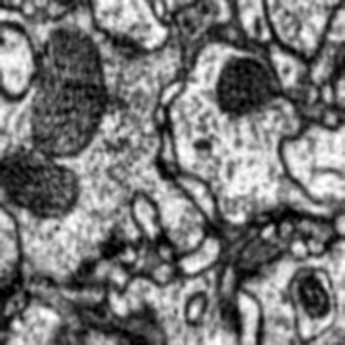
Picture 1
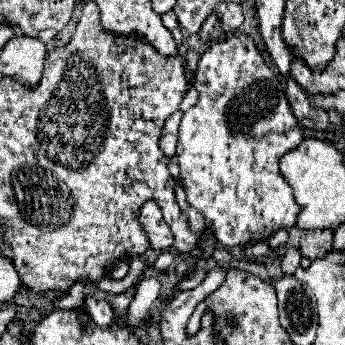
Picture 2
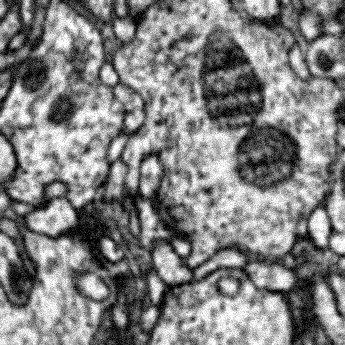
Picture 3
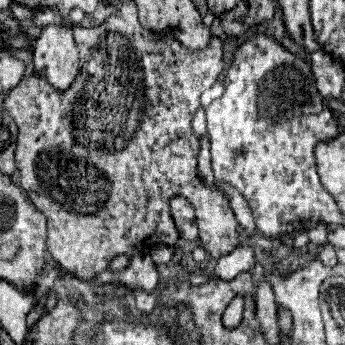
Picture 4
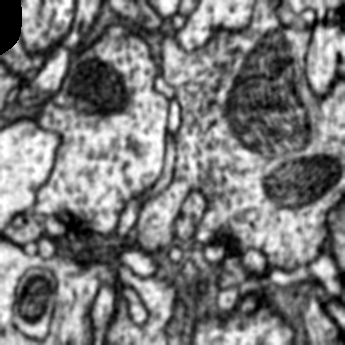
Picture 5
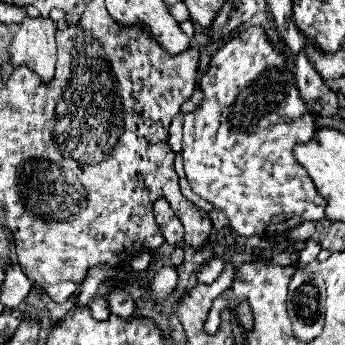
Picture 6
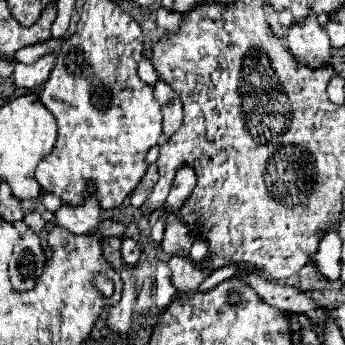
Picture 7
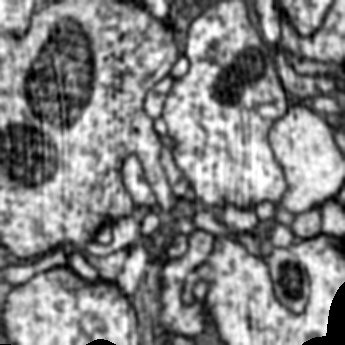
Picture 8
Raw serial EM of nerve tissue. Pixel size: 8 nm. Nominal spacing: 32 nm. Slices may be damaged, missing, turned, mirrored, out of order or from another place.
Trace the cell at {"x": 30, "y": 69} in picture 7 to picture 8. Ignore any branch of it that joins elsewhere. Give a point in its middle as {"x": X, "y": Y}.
{"x": 300, "y": 87}

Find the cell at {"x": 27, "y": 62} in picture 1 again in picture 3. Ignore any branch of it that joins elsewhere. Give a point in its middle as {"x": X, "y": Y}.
{"x": 261, "y": 0}

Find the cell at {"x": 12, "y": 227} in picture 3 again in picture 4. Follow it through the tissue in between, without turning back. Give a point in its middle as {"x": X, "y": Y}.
{"x": 327, "y": 256}

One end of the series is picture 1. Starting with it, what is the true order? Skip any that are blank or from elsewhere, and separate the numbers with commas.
1, 4, 5, 6, 2, 8, 7, 3

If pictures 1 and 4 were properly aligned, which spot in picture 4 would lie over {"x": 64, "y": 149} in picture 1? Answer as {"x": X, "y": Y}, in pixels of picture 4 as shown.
{"x": 103, "y": 146}

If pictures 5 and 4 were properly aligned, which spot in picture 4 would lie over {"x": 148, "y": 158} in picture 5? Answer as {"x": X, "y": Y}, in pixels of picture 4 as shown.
{"x": 227, "y": 162}

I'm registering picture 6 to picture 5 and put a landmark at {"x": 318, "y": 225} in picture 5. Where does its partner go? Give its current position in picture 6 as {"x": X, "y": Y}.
{"x": 26, "y": 244}

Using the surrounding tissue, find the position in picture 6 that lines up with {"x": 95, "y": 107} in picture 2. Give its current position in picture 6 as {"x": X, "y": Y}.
{"x": 107, "y": 97}

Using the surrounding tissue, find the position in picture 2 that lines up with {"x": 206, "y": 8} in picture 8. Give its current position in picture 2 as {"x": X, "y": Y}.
{"x": 215, "y": 42}

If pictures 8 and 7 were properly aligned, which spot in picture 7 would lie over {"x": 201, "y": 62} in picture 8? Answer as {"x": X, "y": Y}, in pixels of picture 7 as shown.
{"x": 126, "y": 65}

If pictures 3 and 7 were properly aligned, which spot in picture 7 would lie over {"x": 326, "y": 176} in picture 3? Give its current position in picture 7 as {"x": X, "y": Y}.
{"x": 342, "y": 202}

